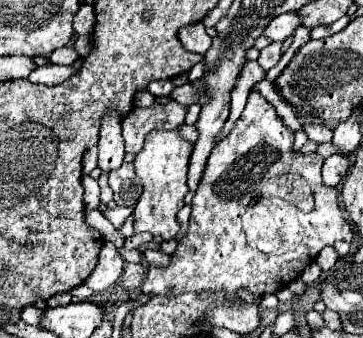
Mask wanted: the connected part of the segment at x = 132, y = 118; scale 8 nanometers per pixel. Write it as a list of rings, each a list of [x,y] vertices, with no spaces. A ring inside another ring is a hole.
[[[175,101],[169,103],[153,103],[151,107],[135,107],[131,115],[123,121],[123,139],[125,139],[125,153],[139,153],[143,149],[147,133],[153,129],[175,129],[183,123],[187,113],[185,105]]]

